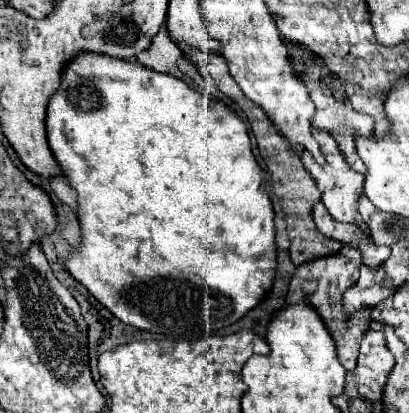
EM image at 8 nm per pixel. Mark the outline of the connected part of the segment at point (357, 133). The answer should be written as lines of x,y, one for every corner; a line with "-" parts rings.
330,99
330,107
318,109
314,117
314,127
328,131
340,145
344,159
362,175
366,169
356,155
356,137
372,137
374,135
374,119
368,115
360,115
350,107
348,101

